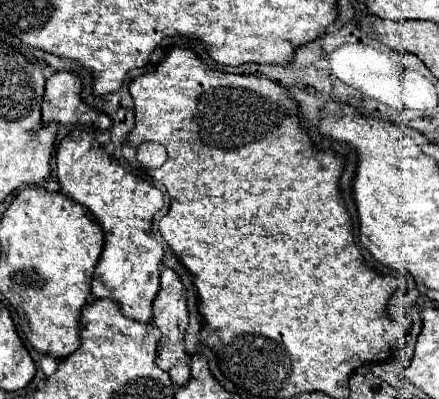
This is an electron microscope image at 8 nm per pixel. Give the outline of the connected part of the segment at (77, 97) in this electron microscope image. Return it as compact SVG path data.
M73 72L53 74L47 80L45 96L43 96L43 102L41 102L43 124L49 124L49 122L59 122L59 124L85 124L85 122L91 122L91 124L99 124L99 128L101 128L101 120L103 120L103 126L111 126L111 124L107 124L109 118L105 114L101 114L99 110L95 110L95 108L91 108L89 104L83 102L81 90L83 90L83 84L81 84L81 78L77 74L73 74Z

